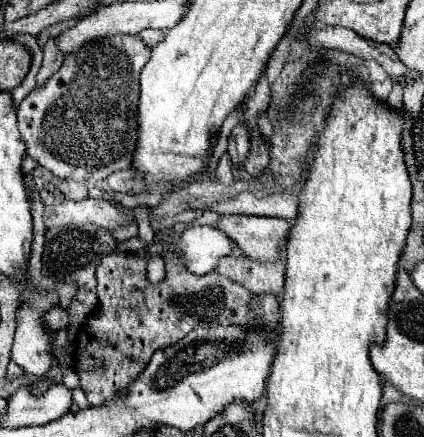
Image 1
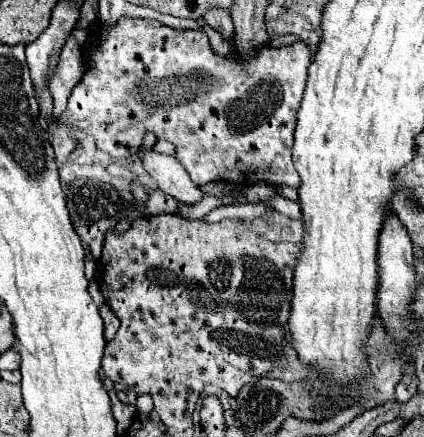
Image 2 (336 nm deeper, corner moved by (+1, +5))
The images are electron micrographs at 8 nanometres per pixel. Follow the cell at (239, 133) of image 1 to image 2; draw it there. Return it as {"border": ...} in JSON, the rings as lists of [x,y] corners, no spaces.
{"border":[[[213,8],[213,10],[207,10],[207,14],[203,16],[205,22],[215,28],[219,34],[223,34],[225,38],[235,38],[235,30],[233,30],[233,22],[231,22],[231,16],[227,10],[219,10],[219,8]]]}

